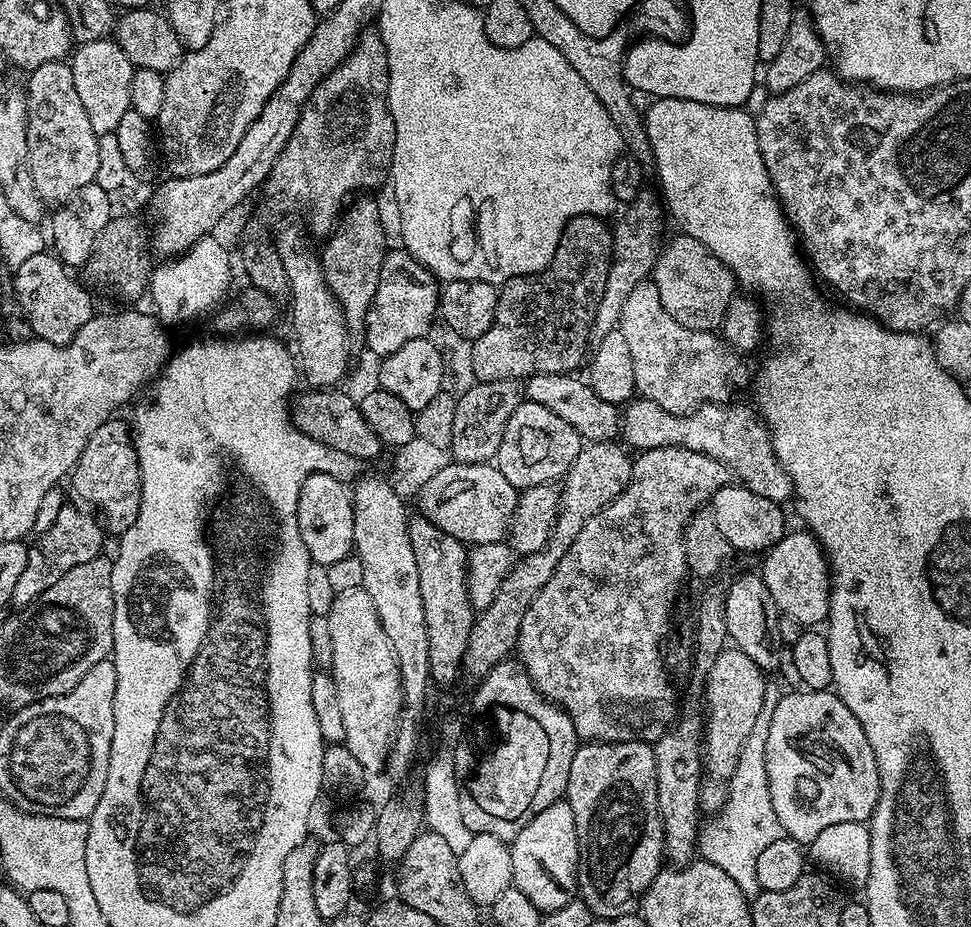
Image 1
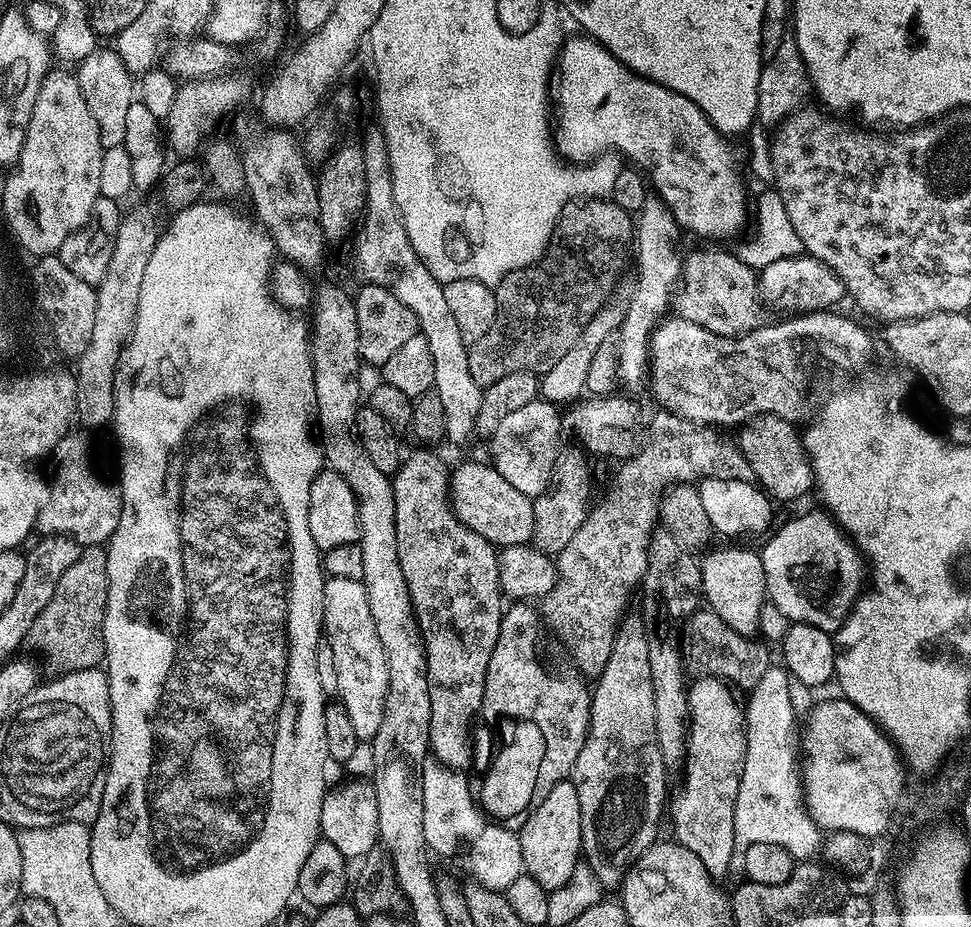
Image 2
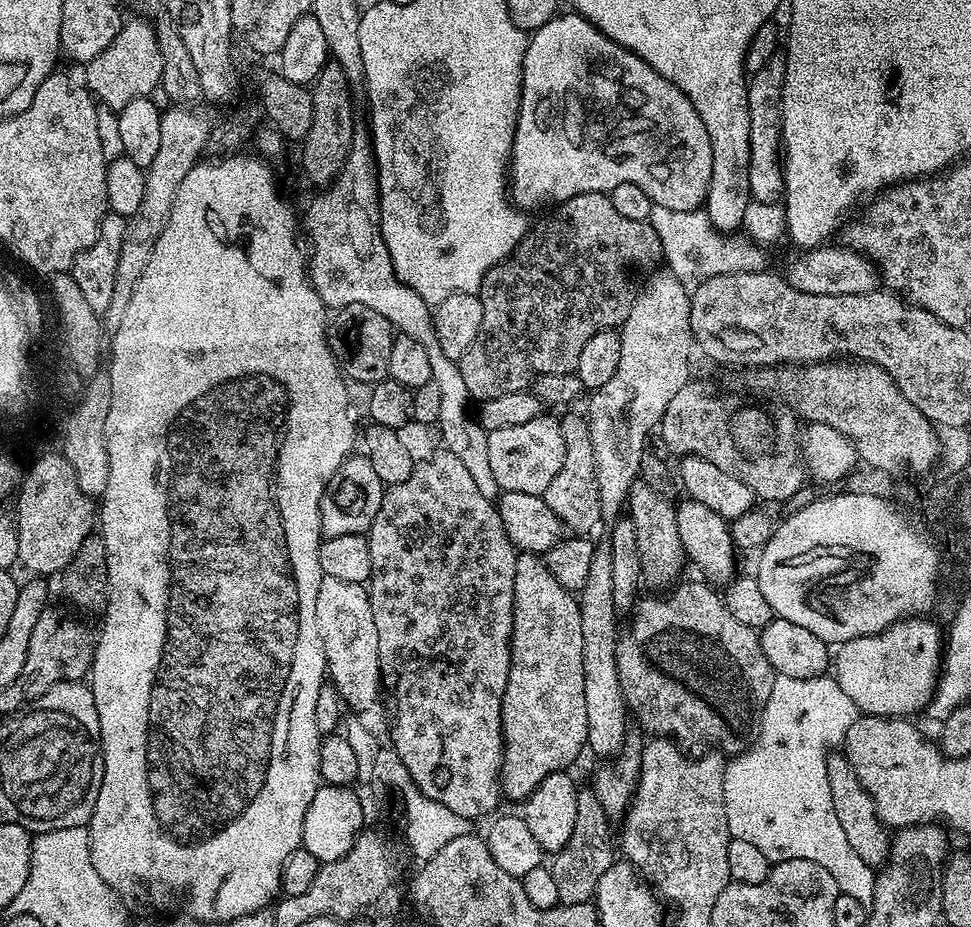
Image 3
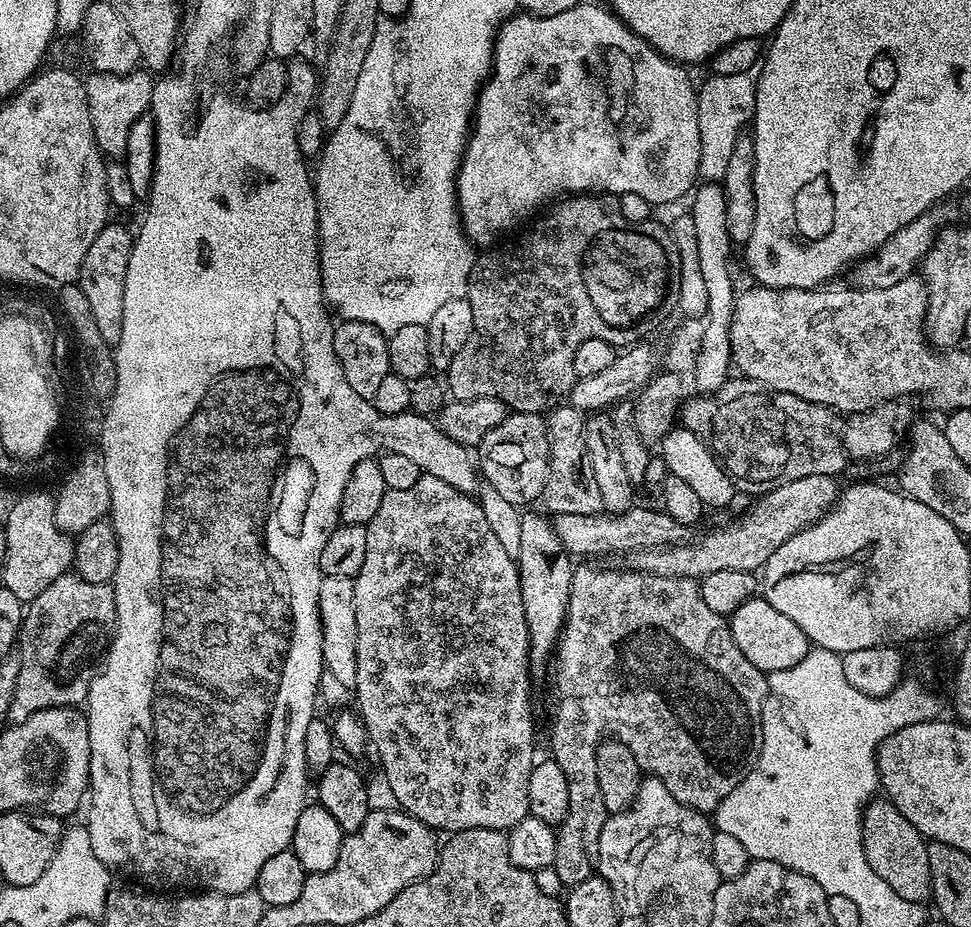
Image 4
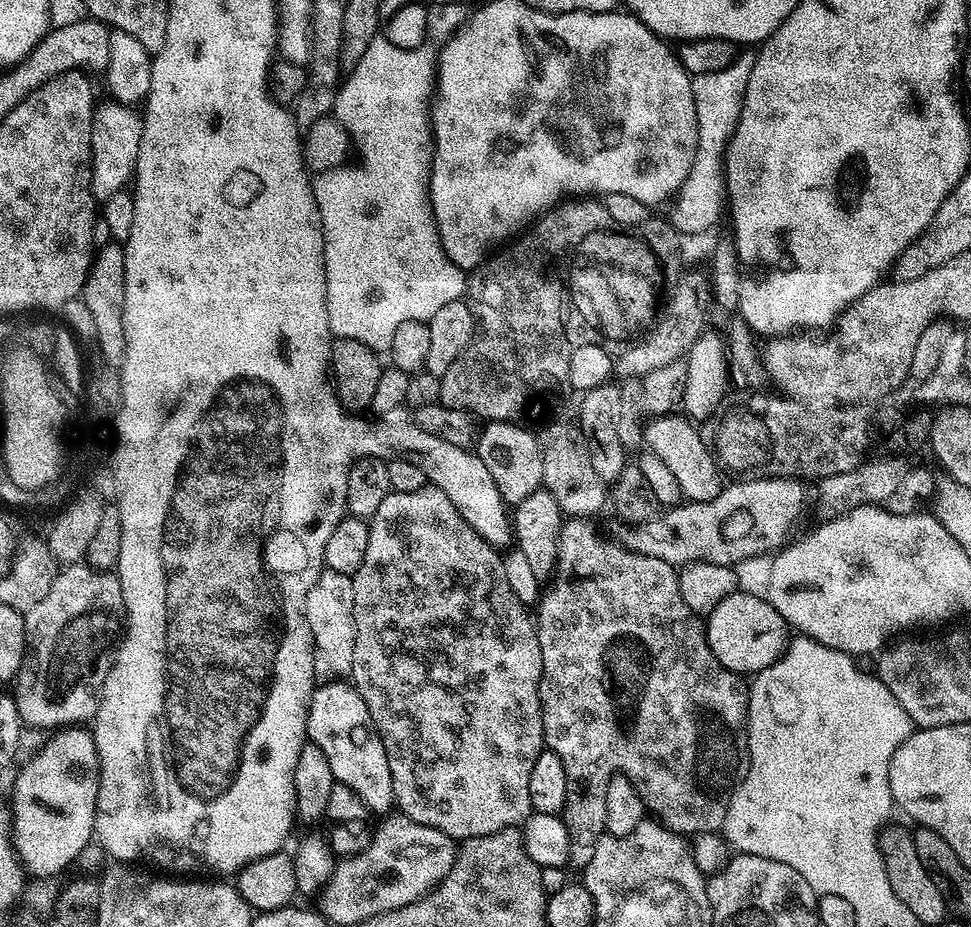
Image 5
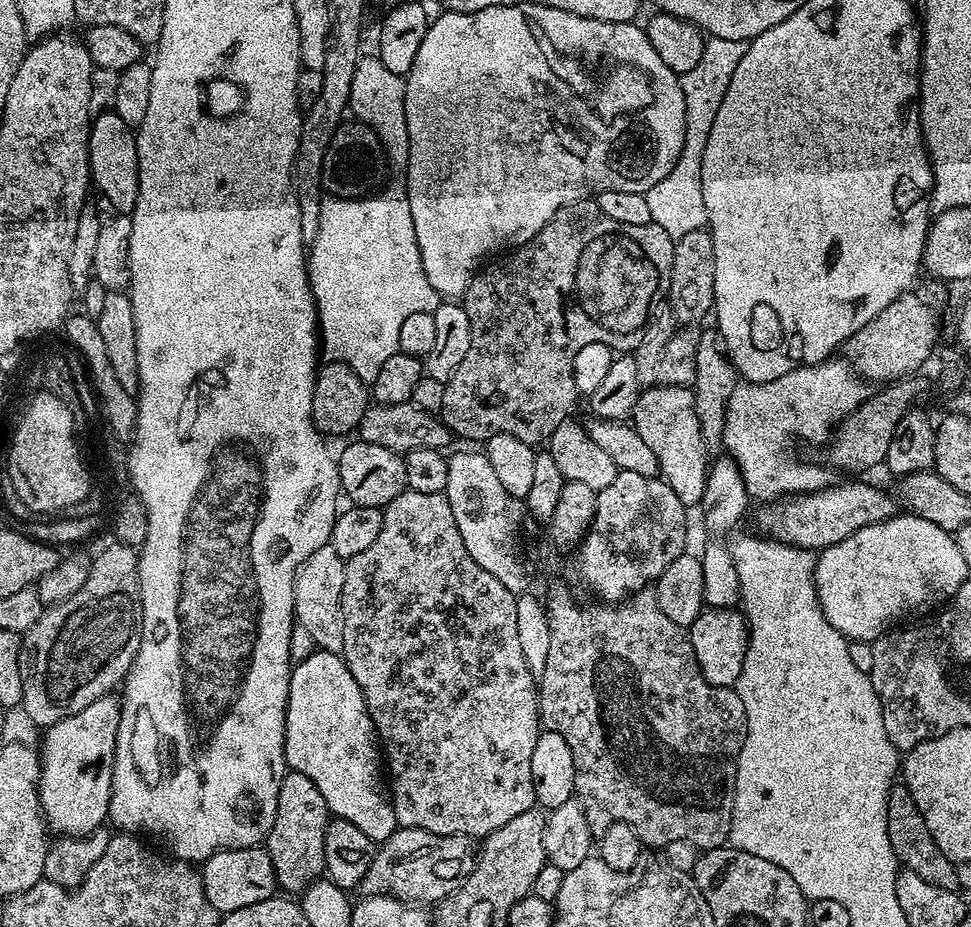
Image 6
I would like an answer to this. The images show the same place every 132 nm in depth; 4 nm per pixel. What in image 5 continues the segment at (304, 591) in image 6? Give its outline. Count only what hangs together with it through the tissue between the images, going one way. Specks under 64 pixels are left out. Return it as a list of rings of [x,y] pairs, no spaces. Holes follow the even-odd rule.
[[[325,568],[318,582],[314,582],[314,586],[310,586],[306,594],[304,613],[319,663],[323,667],[325,664],[336,675],[333,677],[351,677],[354,666],[354,586],[351,576]]]

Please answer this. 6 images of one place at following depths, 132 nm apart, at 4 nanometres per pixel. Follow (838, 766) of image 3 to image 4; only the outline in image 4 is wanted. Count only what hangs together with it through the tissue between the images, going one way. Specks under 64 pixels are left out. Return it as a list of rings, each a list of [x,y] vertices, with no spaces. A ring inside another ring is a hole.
[[[886,798],[869,801],[860,825],[860,841],[870,868],[900,898],[925,903],[932,895],[932,871],[929,868],[928,844],[892,802]]]

